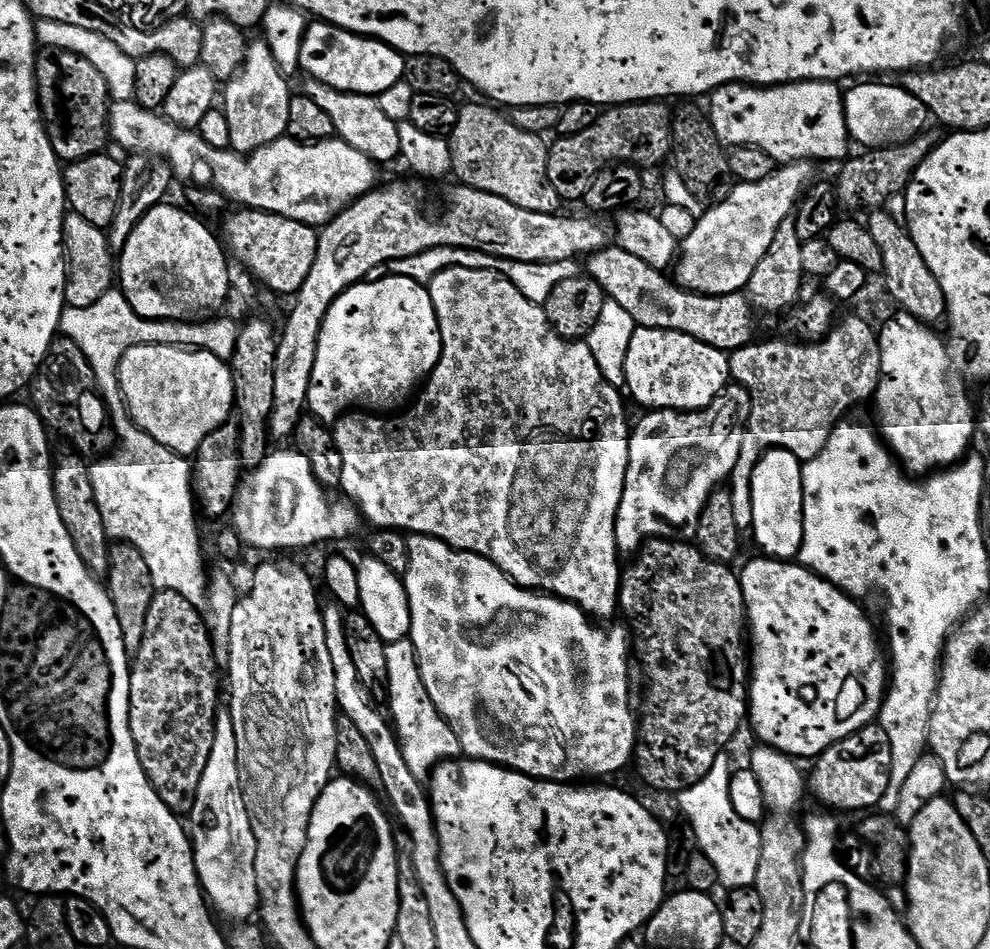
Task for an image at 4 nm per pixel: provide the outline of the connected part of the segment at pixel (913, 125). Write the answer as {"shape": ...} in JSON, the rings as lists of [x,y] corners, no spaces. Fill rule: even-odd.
{"shape":[[[856,82],[852,89],[844,92],[844,113],[846,114],[846,126],[848,135],[853,145],[861,144],[864,150],[873,148],[893,148],[895,144],[905,144],[915,139],[921,132],[929,127],[930,115],[928,108],[914,96],[900,87],[899,83],[892,84],[868,84],[872,82]]]}

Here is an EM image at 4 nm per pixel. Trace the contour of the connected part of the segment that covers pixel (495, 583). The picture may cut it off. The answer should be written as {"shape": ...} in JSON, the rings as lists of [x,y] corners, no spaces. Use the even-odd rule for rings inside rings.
{"shape":[[[409,535],[407,548],[410,550],[410,566],[408,567],[408,572],[402,579],[404,581],[404,589],[408,595],[408,601],[410,602],[410,626],[412,627],[410,639],[416,651],[416,657],[418,658],[422,682],[426,686],[426,690],[430,694],[430,698],[434,702],[436,709],[443,714],[444,719],[447,720],[449,724],[453,725],[456,732],[460,735],[460,750],[465,757],[485,760],[491,764],[498,764],[501,768],[507,768],[513,772],[521,772],[527,776],[532,776],[535,780],[554,780],[557,782],[580,782],[583,781],[580,780],[583,776],[612,776],[615,772],[622,771],[627,764],[629,767],[629,765],[633,763],[636,750],[636,737],[638,735],[638,716],[637,713],[634,714],[628,709],[628,656],[630,660],[630,632],[627,627],[621,626],[621,628],[612,628],[608,633],[604,633],[603,630],[600,629],[603,627],[594,626],[588,613],[582,611],[576,604],[571,604],[570,601],[562,600],[558,596],[549,596],[542,592],[534,592],[530,588],[518,586],[494,561],[482,558],[473,552],[458,552],[456,549],[451,548],[446,542],[435,540],[432,536]]]}

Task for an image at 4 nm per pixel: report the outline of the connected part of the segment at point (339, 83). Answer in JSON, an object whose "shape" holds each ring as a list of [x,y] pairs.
{"shape":[[[312,22],[304,31],[300,66],[305,73],[308,71],[311,79],[334,90],[378,97],[404,78],[405,59],[403,52],[383,44],[381,40],[347,32],[333,24]]]}

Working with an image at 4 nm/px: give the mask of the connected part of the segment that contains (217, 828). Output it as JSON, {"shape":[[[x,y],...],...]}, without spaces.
{"shape":[[[217,711],[214,746],[210,750],[210,762],[206,762],[202,782],[198,782],[198,794],[190,819],[196,873],[209,905],[217,913],[220,911],[228,922],[251,921],[260,907],[258,882],[254,878],[256,843],[240,785],[238,734],[234,734],[231,711]]]}

